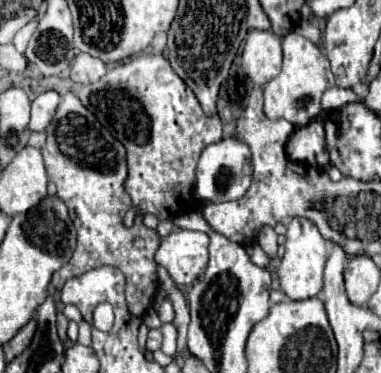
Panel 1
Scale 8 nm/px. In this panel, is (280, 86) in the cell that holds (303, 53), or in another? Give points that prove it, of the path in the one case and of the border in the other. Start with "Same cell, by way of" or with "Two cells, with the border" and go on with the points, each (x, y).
Same cell, by way of (287, 84)

